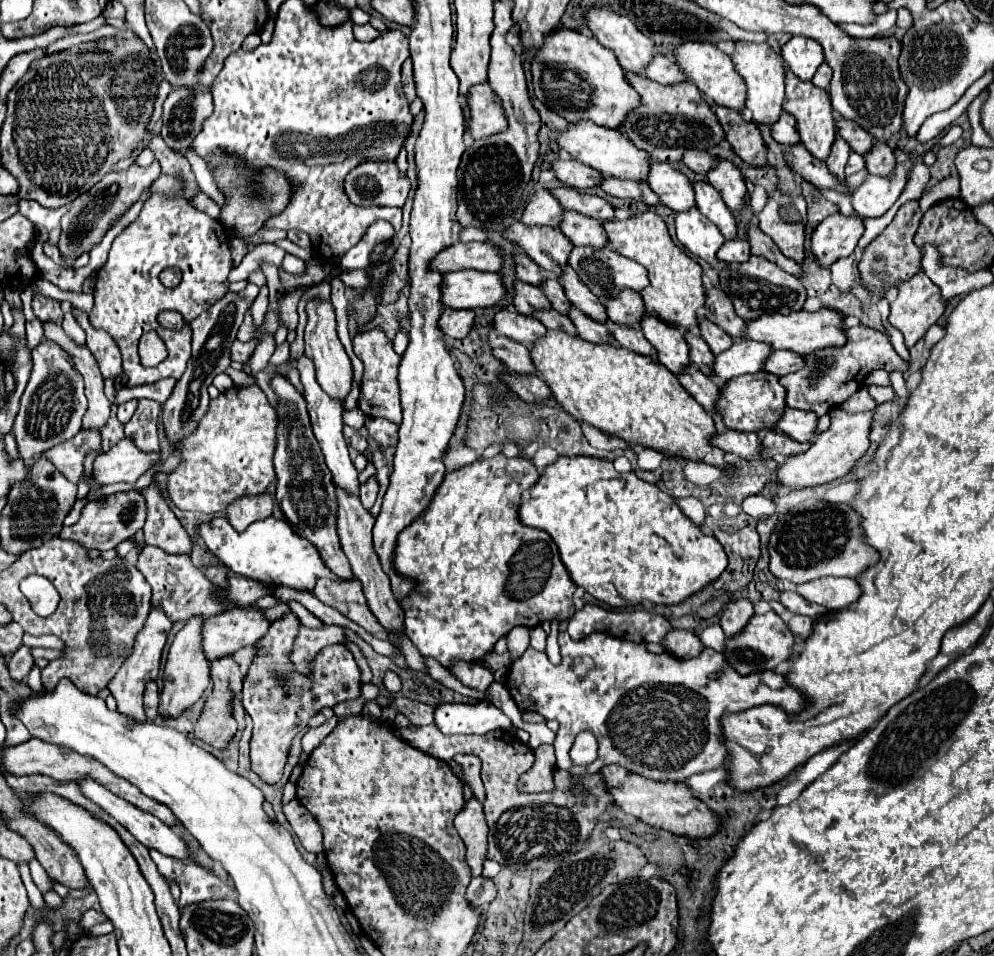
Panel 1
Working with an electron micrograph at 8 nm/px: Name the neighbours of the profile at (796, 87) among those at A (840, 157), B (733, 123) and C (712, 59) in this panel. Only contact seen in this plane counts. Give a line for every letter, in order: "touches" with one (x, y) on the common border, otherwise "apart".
A: touches (831, 147)
B: apart
C: apart

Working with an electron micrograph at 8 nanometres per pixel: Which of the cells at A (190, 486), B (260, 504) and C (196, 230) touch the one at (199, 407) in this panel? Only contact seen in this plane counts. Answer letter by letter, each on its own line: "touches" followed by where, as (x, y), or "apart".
A: touches (196, 425)
B: apart
C: touches (191, 340)

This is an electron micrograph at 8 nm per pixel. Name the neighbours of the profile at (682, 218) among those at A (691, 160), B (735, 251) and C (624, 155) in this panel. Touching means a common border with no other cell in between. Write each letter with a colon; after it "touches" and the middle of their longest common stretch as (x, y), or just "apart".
A: apart
B: touches (717, 252)
C: apart

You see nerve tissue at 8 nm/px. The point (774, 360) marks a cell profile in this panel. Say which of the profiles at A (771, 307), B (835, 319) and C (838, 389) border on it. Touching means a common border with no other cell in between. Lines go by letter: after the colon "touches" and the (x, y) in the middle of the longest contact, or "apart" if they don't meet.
A: apart
B: touches (789, 351)
C: touches (797, 370)

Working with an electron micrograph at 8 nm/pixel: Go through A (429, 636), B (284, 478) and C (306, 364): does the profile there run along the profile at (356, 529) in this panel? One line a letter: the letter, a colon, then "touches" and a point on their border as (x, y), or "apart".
A: touches (403, 615)
B: touches (338, 535)
C: touches (346, 490)

